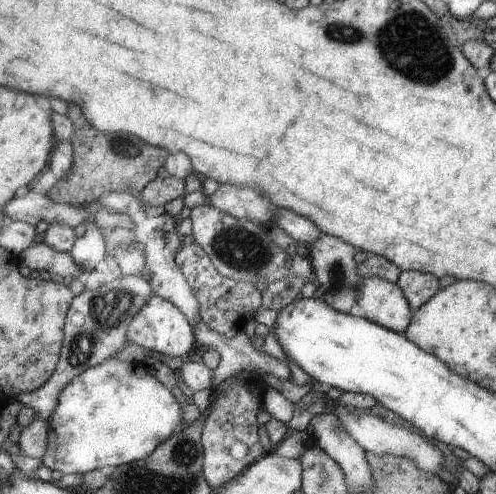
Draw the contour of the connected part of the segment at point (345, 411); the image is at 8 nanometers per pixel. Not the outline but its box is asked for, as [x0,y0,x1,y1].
[324,394,448,476]

